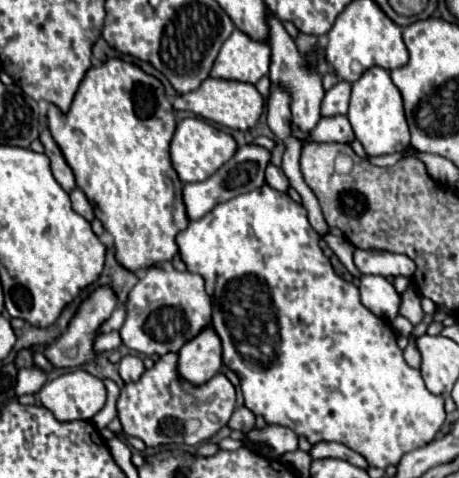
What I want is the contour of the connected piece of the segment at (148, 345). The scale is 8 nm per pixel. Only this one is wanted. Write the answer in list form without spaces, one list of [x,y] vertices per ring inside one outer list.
[[[149,268],[141,274],[137,286],[127,298],[127,322],[123,322],[119,334],[127,348],[143,352],[147,356],[163,356],[167,352],[179,352],[179,348],[197,336],[197,332],[211,324],[211,304],[205,292],[205,280],[193,272],[177,272],[175,268]]]

